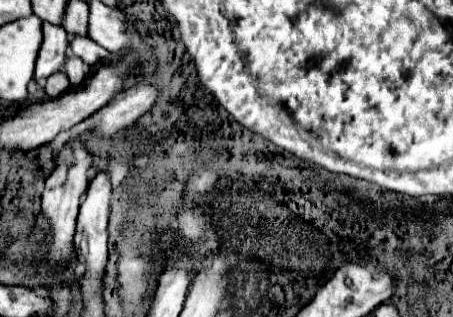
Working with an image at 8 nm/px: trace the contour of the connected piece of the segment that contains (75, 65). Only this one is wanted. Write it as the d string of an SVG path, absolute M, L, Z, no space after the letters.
M68 58L66 60L66 74L68 74L68 80L70 80L70 84L74 86L74 88L78 88L78 86L82 86L84 84L84 80L86 80L86 76L90 74L90 66L88 64L84 64L84 62L80 62L80 58Z

